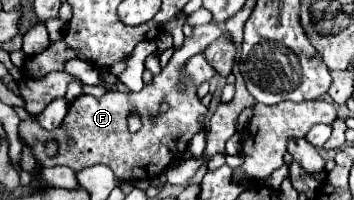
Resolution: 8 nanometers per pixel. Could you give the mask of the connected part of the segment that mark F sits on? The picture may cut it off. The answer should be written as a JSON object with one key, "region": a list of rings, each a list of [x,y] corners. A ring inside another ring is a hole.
{"region":[[[204,24],[204,26],[196,26],[192,30],[192,36],[184,40],[184,46],[180,50],[176,50],[168,62],[168,66],[154,76],[150,86],[144,86],[142,92],[108,92],[102,98],[94,98],[94,96],[80,96],[74,102],[70,102],[68,114],[62,122],[60,128],[46,132],[38,122],[20,122],[20,138],[32,148],[34,156],[42,162],[42,166],[68,166],[74,172],[86,168],[86,166],[94,166],[94,164],[106,164],[114,170],[114,174],[120,180],[152,180],[156,178],[162,170],[166,170],[168,162],[172,156],[180,156],[184,154],[184,150],[188,148],[190,138],[202,130],[198,118],[202,114],[206,114],[206,106],[202,106],[202,102],[196,96],[196,90],[192,86],[186,86],[186,92],[178,92],[180,90],[180,68],[182,64],[192,58],[194,54],[200,54],[204,48],[208,48],[212,42],[216,42],[216,38],[220,38],[222,26],[216,24]],[[168,100],[170,110],[168,112],[160,112],[160,102]],[[136,110],[142,118],[144,118],[144,128],[140,128],[136,134],[128,132],[126,126],[126,118],[128,114]],[[72,138],[72,144],[68,144],[66,140]],[[48,140],[56,140],[58,142],[58,152],[56,156],[48,156],[46,154],[46,142]]]}

